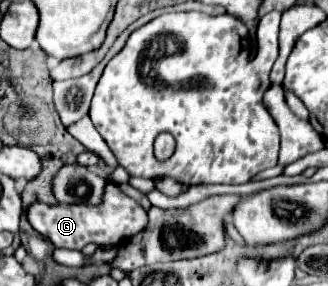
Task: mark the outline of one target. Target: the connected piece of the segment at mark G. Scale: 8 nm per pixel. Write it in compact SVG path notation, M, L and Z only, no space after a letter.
M108 181L108 185L104 187L102 201L98 205L32 203L28 207L28 221L34 227L34 231L40 233L44 239L48 239L54 247L66 247L66 249L78 249L80 251L88 243L94 243L98 247L122 245L126 239L130 239L136 233L146 229L148 213L138 201L124 195L116 183Z

